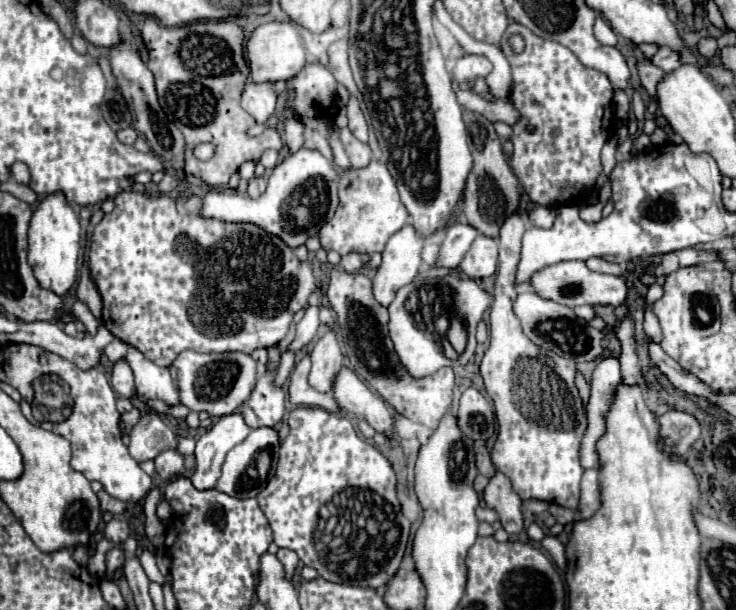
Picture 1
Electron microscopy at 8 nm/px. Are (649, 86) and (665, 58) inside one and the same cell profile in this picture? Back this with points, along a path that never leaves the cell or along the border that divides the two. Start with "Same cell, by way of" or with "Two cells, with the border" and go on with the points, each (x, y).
Two cells, with the border (650, 59), (652, 61), (652, 64), (655, 64), (658, 68), (661, 68), (662, 70), (664, 70), (664, 72), (667, 73)

